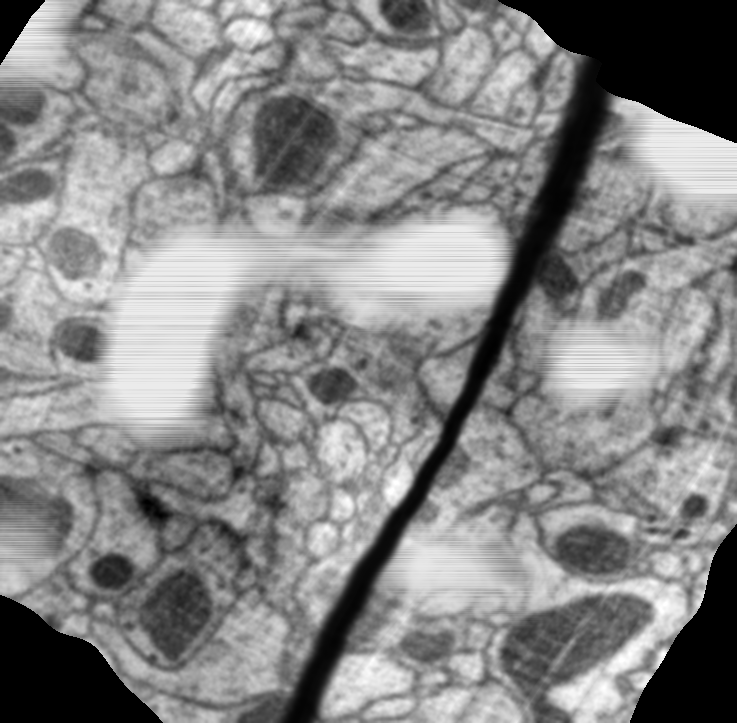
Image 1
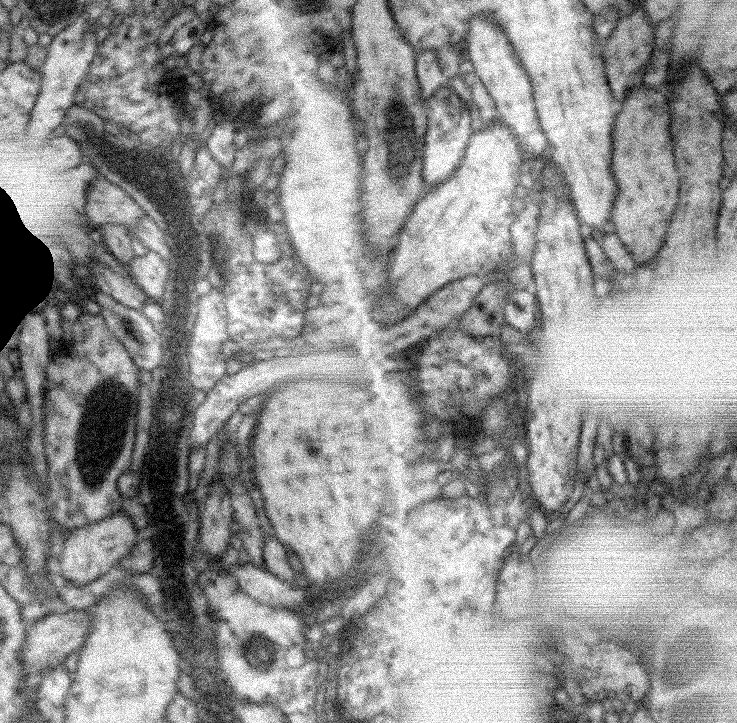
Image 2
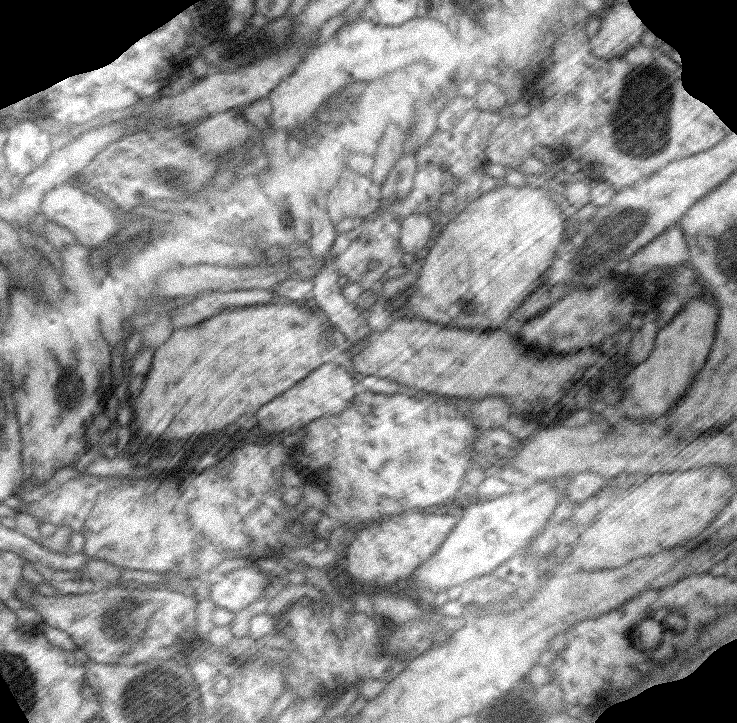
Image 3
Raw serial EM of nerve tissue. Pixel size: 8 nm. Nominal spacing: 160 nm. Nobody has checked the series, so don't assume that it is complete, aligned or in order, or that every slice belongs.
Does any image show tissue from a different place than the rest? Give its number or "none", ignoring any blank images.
1

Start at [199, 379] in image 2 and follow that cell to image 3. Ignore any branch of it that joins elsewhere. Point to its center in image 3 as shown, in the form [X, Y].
[353, 196]

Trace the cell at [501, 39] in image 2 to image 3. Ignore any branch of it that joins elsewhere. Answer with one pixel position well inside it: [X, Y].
[682, 348]

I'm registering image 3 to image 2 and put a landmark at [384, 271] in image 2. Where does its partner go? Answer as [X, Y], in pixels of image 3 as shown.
[462, 338]

